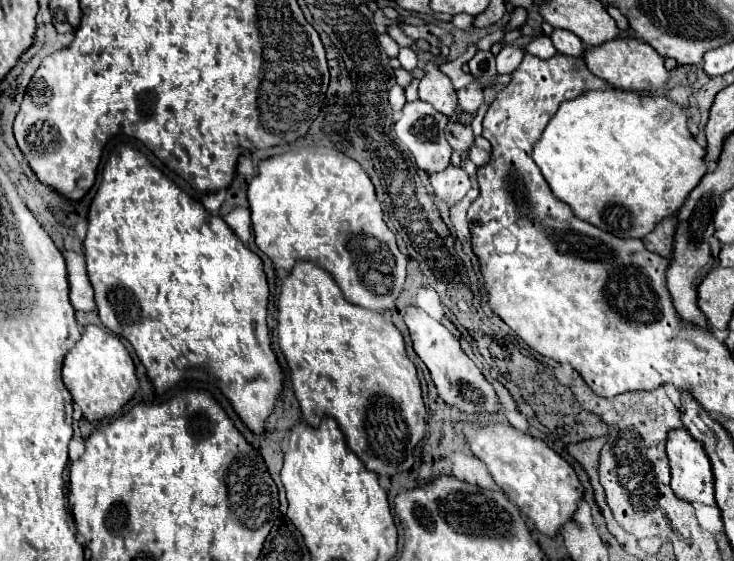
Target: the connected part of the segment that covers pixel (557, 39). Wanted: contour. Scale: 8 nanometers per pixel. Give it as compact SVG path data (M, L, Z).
M554 29L550 33L550 39L554 43L554 47L564 53L564 55L572 55L572 57L580 57L582 51L584 51L584 43L572 33L572 31L566 31L566 29Z

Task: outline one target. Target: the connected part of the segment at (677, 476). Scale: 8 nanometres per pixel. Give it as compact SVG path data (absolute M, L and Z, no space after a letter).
M686 427L680 429L672 429L668 433L668 441L666 441L666 453L668 453L668 461L670 461L670 487L674 491L676 497L684 499L684 501L698 501L704 505L716 505L714 503L714 475L712 475L712 465L708 455L704 453L704 447L700 441L696 441Z

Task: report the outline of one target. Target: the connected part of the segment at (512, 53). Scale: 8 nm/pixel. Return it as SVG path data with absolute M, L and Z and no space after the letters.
M504 45L500 49L500 53L496 55L496 67L498 67L498 73L504 75L504 73L512 73L520 63L522 63L522 57L524 57L524 51L516 45Z

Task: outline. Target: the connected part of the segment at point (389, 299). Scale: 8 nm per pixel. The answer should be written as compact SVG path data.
M306 147L302 151L276 155L260 163L258 175L248 185L248 203L256 245L272 259L276 269L290 273L296 261L312 261L334 277L344 299L352 305L378 313L394 309L404 287L408 259L400 253L394 233L384 223L384 213L376 199L374 185L360 163L328 147Z

